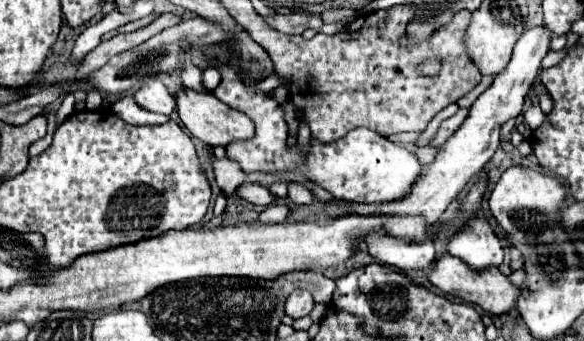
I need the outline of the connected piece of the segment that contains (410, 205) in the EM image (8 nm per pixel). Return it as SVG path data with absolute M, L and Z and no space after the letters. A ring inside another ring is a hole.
M533 27L527 29L521 39L517 41L513 49L511 63L503 73L499 73L493 81L493 85L471 105L467 119L463 125L439 147L435 161L423 167L423 179L415 183L415 189L403 197L403 201L389 201L381 203L375 209L375 215L419 215L427 221L427 225L433 225L439 215L447 209L447 205L457 197L457 193L467 185L469 179L473 179L483 165L493 157L495 149L499 147L499 131L505 121L511 117L521 115L525 95L535 83L535 77L541 71L541 61L549 53L549 41L551 33L545 27Z

